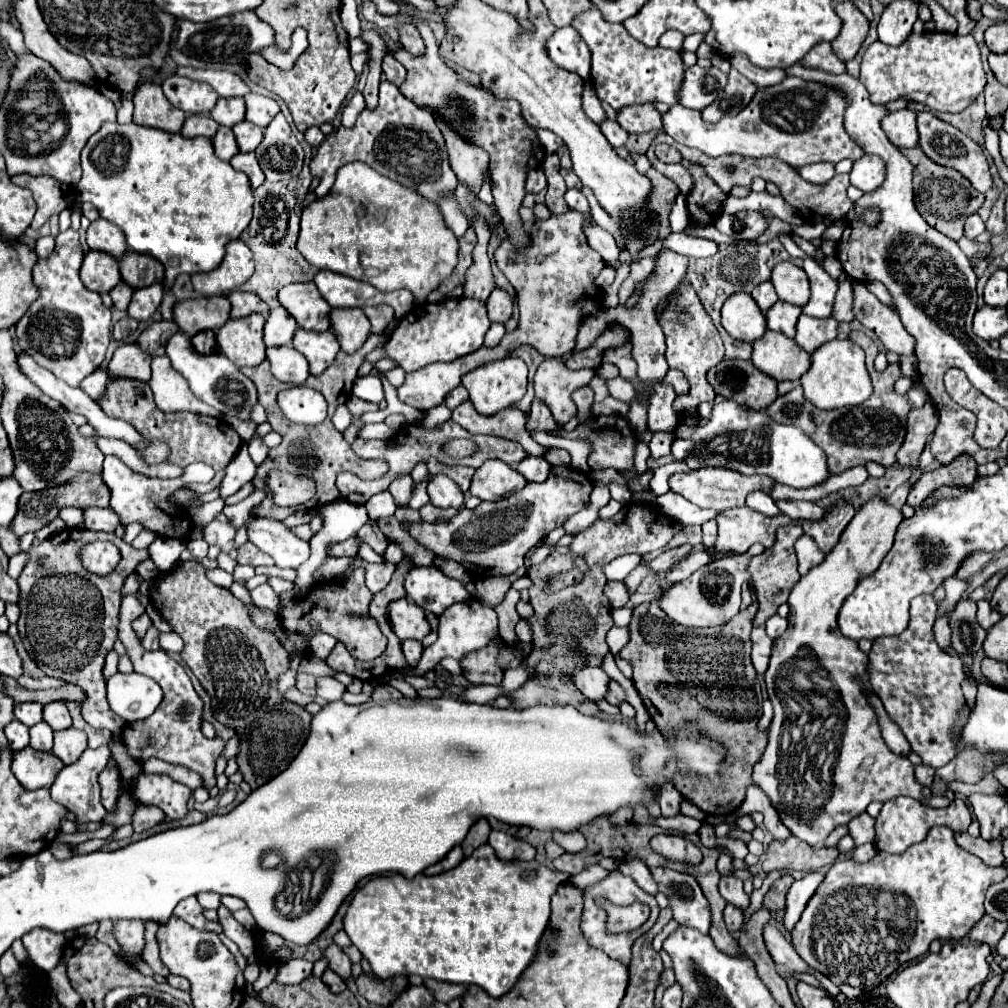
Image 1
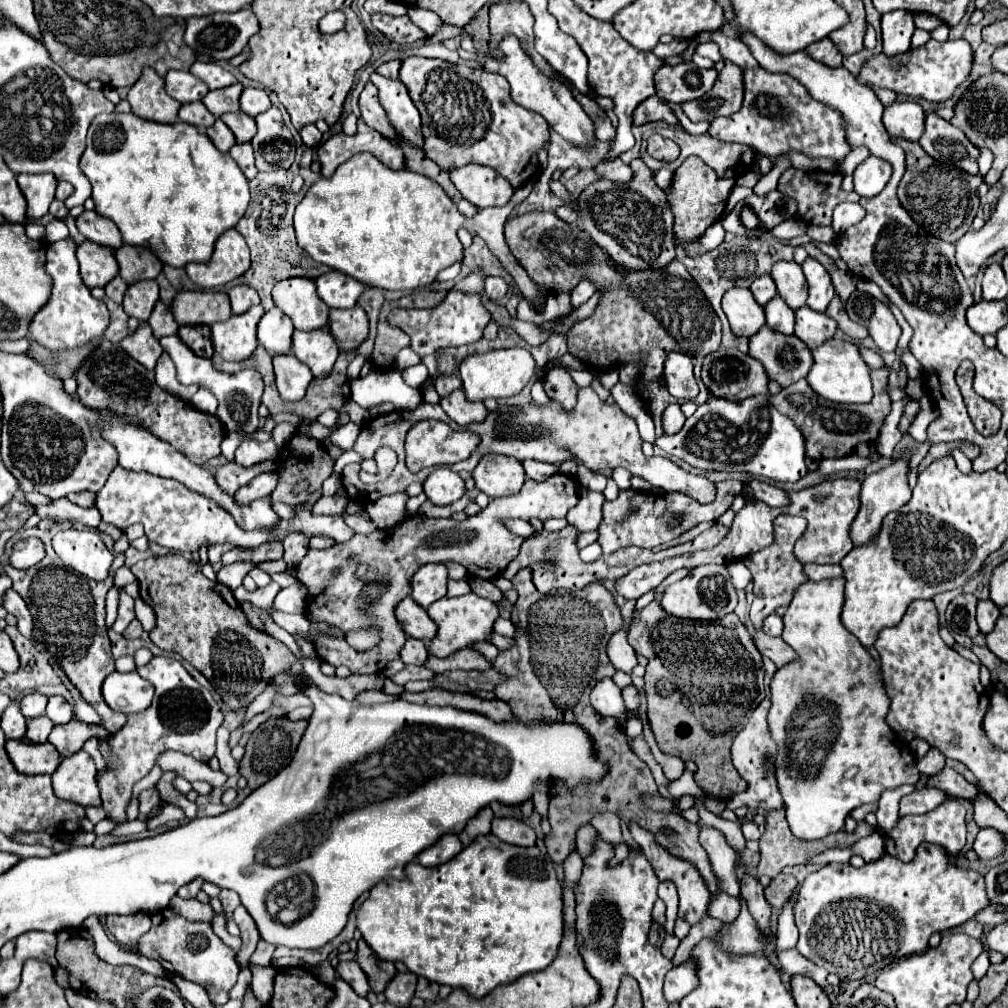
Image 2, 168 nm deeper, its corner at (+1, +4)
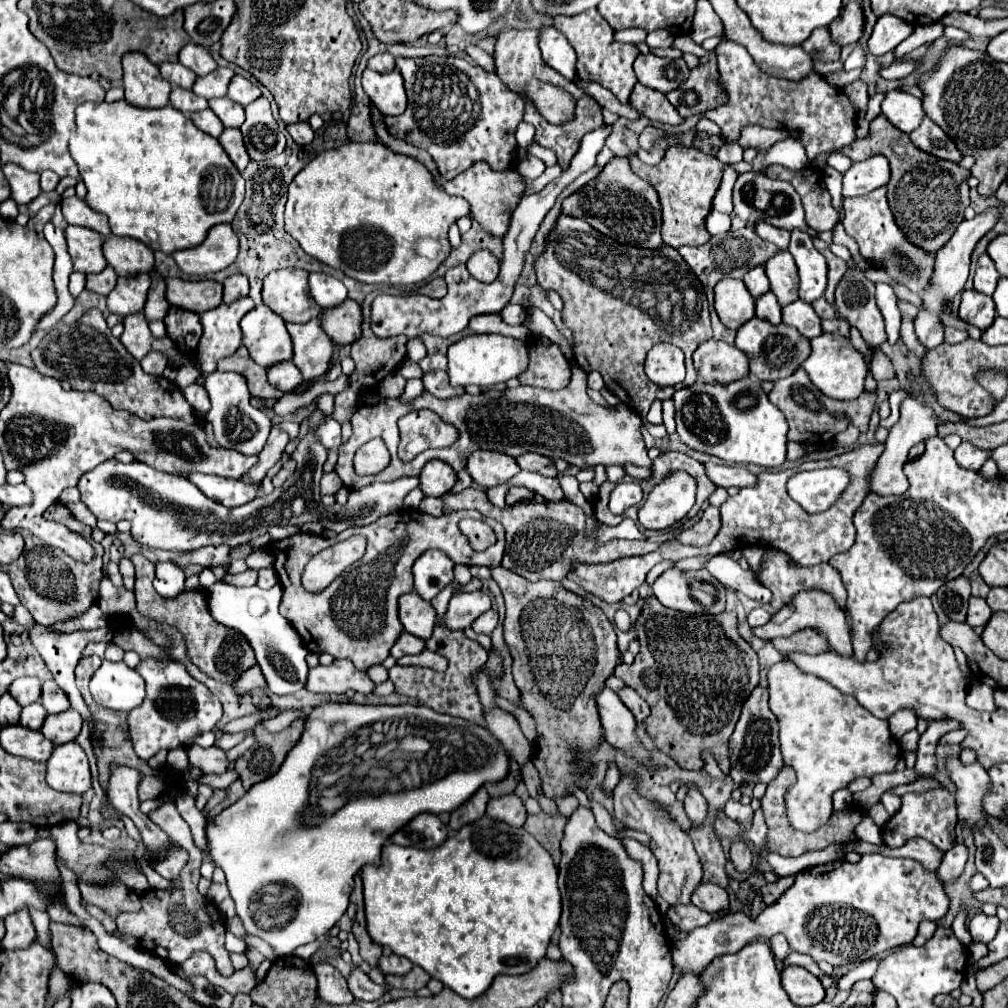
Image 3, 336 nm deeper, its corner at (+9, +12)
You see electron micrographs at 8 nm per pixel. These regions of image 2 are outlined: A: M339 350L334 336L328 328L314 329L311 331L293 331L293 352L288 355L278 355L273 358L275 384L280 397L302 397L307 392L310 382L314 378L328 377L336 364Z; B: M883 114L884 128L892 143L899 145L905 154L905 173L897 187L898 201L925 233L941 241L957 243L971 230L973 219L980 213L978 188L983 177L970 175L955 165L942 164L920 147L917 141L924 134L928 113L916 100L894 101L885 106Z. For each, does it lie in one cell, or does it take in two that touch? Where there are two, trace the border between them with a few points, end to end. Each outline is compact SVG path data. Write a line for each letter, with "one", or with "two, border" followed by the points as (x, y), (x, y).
A: two, border (292, 353), (310, 369), (314, 377)
B: two, border (890, 137), (897, 136), (916, 142)

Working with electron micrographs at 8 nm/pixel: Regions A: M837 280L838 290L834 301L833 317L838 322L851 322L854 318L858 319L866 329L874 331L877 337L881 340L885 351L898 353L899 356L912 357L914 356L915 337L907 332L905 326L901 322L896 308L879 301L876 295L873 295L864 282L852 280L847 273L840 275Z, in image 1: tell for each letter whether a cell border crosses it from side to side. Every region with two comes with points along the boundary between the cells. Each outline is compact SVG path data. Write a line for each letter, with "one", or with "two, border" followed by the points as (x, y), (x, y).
A: two, border (852, 280), (852, 310), (854, 317)

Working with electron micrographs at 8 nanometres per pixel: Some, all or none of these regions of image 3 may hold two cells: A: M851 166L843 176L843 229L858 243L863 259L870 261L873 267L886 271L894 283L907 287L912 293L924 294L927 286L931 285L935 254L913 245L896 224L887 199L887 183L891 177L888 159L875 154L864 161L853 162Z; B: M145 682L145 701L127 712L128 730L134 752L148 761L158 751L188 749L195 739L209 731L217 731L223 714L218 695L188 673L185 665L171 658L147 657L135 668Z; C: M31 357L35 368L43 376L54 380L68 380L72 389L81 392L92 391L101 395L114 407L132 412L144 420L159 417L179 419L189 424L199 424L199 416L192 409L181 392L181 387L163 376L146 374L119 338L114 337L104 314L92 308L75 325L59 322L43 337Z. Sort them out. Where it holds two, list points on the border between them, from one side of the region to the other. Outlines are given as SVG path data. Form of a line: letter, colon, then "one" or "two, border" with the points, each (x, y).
A: two, border (886, 186), (883, 185), (875, 188), (865, 195), (846, 196), (844, 198)
B: one
C: one

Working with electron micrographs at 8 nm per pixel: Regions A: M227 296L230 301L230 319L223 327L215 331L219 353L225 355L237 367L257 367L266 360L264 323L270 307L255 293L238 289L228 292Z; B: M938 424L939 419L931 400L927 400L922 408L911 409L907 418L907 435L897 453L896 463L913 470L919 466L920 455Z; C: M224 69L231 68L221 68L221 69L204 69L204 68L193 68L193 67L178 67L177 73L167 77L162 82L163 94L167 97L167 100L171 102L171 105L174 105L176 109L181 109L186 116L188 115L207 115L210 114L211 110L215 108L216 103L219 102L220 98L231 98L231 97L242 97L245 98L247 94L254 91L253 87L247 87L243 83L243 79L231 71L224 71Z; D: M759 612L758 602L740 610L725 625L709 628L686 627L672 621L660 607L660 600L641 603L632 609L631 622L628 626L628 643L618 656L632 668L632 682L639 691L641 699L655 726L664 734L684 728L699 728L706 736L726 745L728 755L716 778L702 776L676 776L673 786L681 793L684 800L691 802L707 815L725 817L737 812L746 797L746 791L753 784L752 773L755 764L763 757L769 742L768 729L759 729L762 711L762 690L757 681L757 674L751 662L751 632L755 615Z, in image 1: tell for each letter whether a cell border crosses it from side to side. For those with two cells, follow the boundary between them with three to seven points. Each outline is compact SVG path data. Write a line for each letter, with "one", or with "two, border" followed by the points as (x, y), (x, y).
A: two, border (265, 316), (259, 313), (251, 313), (242, 317), (230, 318)
B: one
C: two, border (176, 74), (208, 82), (214, 88), (219, 98)
D: one

